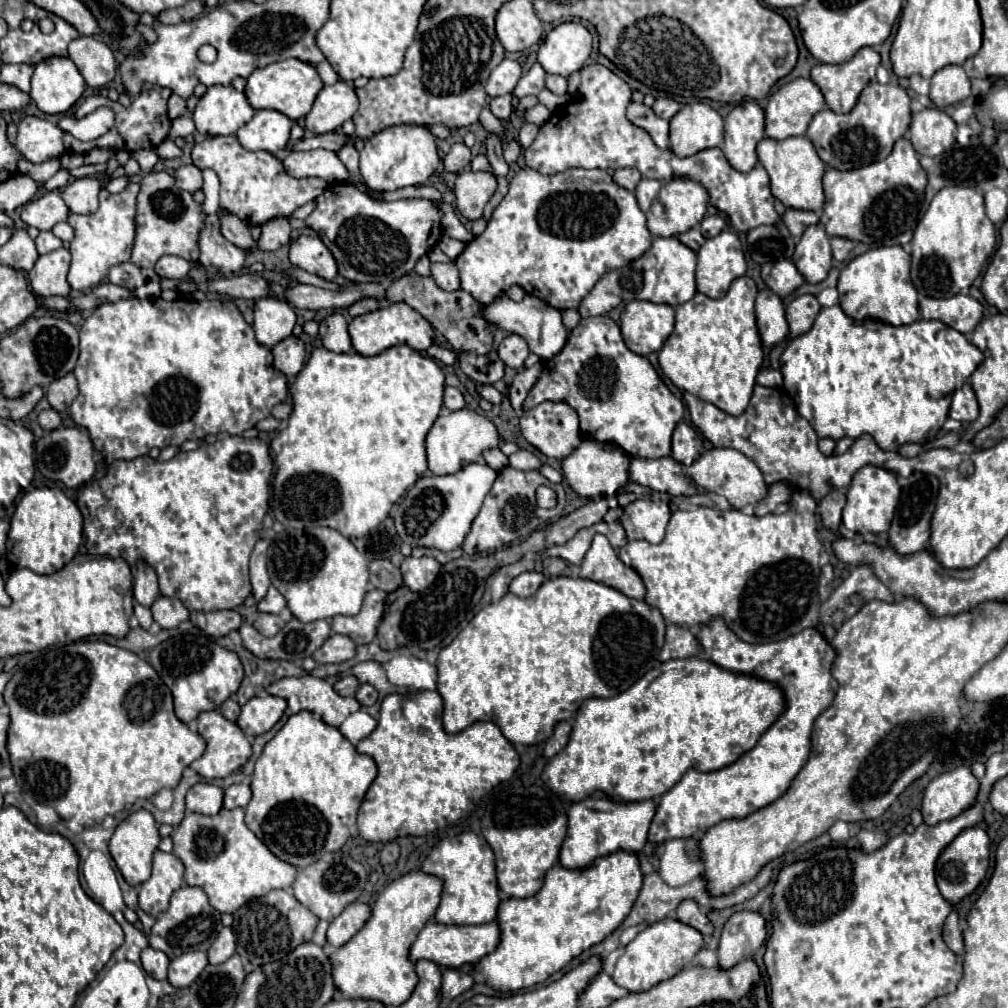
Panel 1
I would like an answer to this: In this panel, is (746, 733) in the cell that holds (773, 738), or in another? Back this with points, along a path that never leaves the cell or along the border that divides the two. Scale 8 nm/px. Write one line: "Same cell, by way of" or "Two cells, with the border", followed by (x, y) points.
Two cells, with the border (709, 773), (732, 765), (744, 753), (753, 749), (760, 740), (760, 737), (784, 711), (785, 701), (782, 689), (775, 683), (769, 682)

